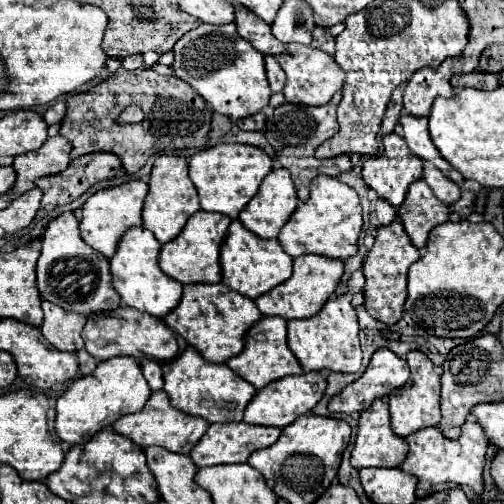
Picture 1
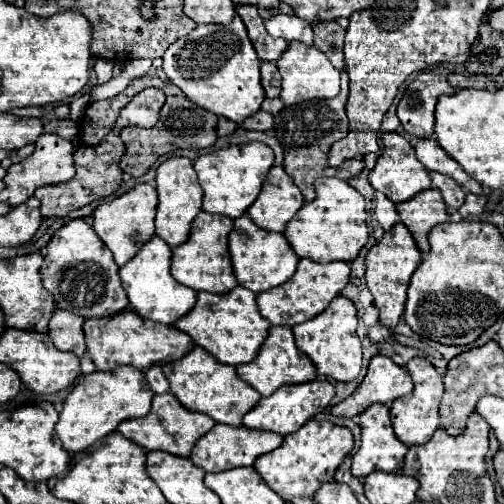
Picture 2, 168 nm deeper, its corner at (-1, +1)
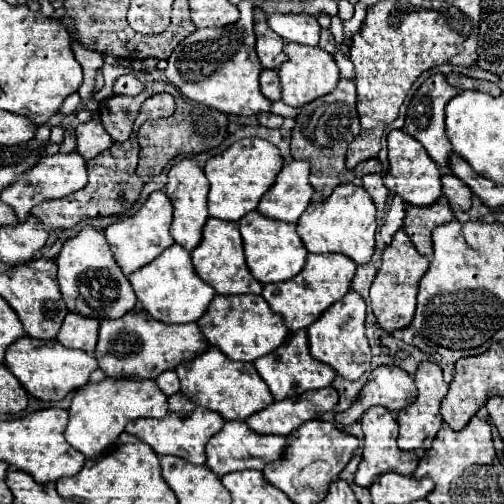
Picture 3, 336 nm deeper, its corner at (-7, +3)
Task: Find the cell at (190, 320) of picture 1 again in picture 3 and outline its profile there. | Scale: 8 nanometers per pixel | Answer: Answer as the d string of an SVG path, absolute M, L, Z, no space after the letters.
M215 295L197 323L201 327L205 323L213 325L211 331L205 331L209 345L221 349L233 361L247 363L253 363L255 359L275 351L289 335L289 329L283 325L281 317L269 309L261 295Z

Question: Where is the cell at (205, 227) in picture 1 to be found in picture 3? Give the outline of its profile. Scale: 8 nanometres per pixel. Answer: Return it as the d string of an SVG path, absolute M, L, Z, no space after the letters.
M209 217L203 227L201 243L191 251L191 259L193 259L195 273L205 283L209 283L215 289L215 293L241 295L241 293L261 293L261 289L263 289L263 285L257 279L253 279L251 271L245 263L243 243L241 243L241 235L239 235L239 223Z

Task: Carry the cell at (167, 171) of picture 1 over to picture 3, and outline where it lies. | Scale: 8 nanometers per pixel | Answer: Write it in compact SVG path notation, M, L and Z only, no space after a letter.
M181 159L179 163L175 163L169 169L167 177L169 177L169 181L165 185L165 193L173 205L171 237L175 239L175 243L185 247L187 251L193 251L197 247L197 243L201 241L201 229L209 217L207 215L207 193L209 193L207 177L195 159Z

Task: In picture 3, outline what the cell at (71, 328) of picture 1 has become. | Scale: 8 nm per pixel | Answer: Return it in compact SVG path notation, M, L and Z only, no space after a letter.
M67 313L67 317L63 319L63 325L57 333L57 341L63 347L81 349L81 351L93 355L95 345L97 345L97 331L99 331L97 319L83 317L79 313Z

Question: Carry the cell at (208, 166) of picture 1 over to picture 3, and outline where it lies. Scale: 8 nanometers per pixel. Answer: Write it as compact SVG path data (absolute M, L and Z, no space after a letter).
M259 137L241 139L223 153L211 157L205 163L205 175L211 183L209 191L209 215L225 221L239 221L245 213L257 209L263 193L275 183L275 175L281 171L283 159L279 149Z

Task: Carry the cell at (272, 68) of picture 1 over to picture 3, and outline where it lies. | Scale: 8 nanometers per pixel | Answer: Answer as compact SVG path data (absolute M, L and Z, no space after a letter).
M263 69L261 71L261 93L269 101L281 99L281 83L279 83L279 73L275 69Z

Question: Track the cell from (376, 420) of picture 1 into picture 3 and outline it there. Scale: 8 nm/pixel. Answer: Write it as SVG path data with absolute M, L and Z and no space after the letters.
M371 407L371 411L367 411L361 417L361 425L363 425L363 433L365 433L365 443L363 443L363 455L361 455L361 463L359 469L355 473L355 483L361 487L369 487L379 475L395 471L401 475L411 475L415 471L415 467L419 465L419 457L415 451L403 451L397 447L397 419L393 417L391 411L387 411L385 407Z

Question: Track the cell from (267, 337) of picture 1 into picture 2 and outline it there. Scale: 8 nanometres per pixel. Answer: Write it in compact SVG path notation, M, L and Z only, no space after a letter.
M271 327L269 337L263 343L259 355L251 363L239 365L237 373L239 377L243 377L243 381L255 387L263 397L269 397L273 391L277 391L283 385L299 385L317 379L317 369L313 361L309 361L309 357L297 349L291 327Z

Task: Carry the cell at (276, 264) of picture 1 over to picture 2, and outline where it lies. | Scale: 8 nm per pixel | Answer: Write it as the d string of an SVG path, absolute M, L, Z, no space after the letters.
M243 213L233 221L233 231L229 233L229 251L239 285L251 289L253 293L261 293L289 281L299 263L297 253L293 253L293 247L289 245L283 233L263 231L251 221L247 213Z

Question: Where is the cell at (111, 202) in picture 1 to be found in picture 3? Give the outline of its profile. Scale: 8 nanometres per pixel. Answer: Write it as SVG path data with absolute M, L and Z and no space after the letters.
M153 191L135 215L115 221L103 231L107 237L107 243L113 251L113 257L125 275L151 263L159 253L163 253L165 247L169 247L173 243L173 237L169 235L171 213L173 213L173 207L171 207L171 201L167 199L167 195L163 191Z

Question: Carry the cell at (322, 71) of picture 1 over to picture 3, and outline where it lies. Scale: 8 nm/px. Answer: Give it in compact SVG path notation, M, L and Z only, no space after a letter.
M287 43L285 53L289 59L279 69L283 103L287 103L291 107L303 107L303 105L311 103L313 99L323 97L329 91L337 89L337 83L341 77L339 77L339 67L331 53L323 51L321 47L309 47L309 45L301 45L301 43Z

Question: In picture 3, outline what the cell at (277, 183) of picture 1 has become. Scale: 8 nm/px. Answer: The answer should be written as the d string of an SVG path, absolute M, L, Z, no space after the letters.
M291 161L279 171L273 187L261 197L257 211L275 221L297 223L301 213L307 209L311 195L309 165L303 161Z

